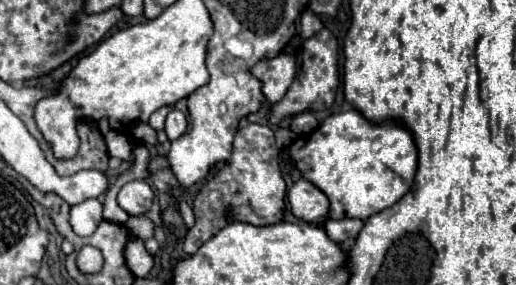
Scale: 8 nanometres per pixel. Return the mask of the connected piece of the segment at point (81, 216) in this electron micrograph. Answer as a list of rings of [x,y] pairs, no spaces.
[[[96,198],[70,208],[70,226],[78,236],[92,236],[102,222],[102,204]]]

